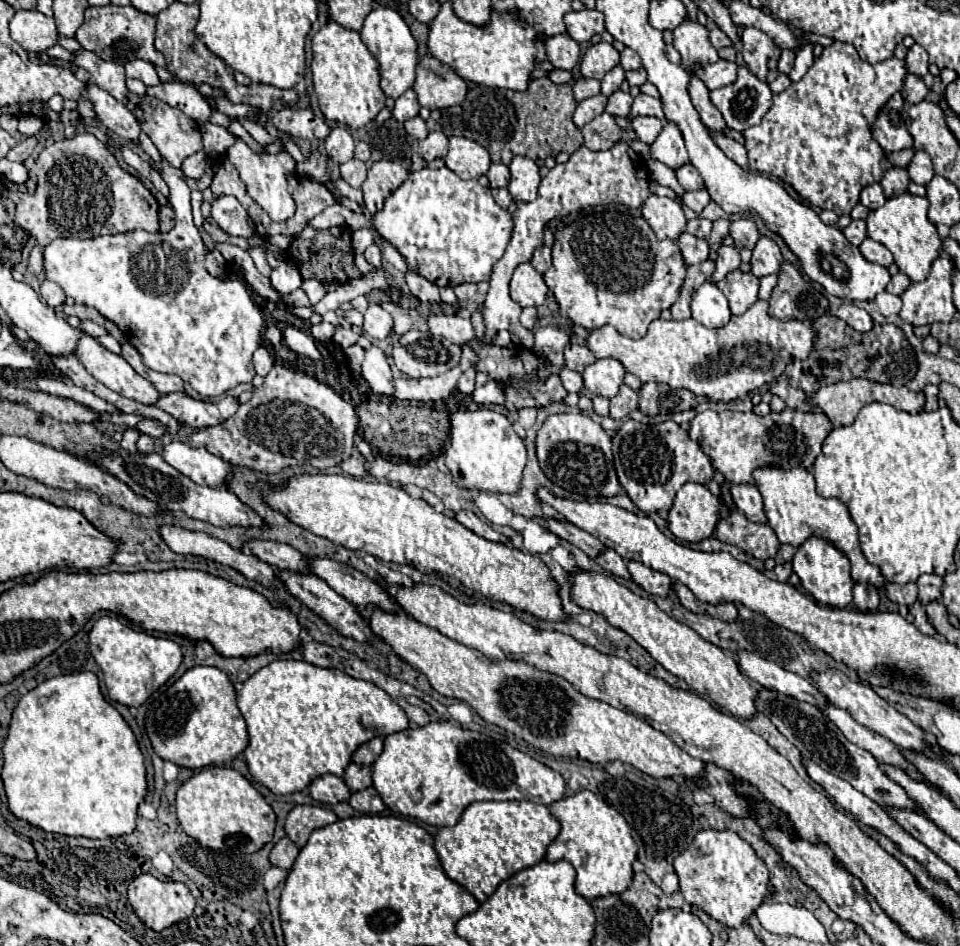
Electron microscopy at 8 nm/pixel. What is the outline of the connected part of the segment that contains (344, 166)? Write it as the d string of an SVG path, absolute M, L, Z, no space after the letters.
M349 159L347 163L341 163L341 177L351 187L361 187L365 177L367 177L367 165L357 161L357 159Z

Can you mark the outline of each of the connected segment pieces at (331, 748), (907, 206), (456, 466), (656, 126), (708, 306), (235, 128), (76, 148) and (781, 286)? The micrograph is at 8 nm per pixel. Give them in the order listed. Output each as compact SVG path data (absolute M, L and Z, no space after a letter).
M277 659L251 675L237 693L237 705L247 721L249 745L243 751L253 779L275 795L291 795L303 791L313 779L333 773L343 775L353 753L373 737L387 737L409 727L405 711L377 685L353 679L339 669L323 669L295 659Z
M903 193L887 199L887 203L875 211L869 211L867 217L867 235L883 243L895 257L899 271L911 277L911 281L923 281L929 275L931 263L941 255L941 237L937 227L927 217L929 199Z
M479 407L477 411L457 411L451 415L451 435L449 445L445 447L445 465L449 467L457 485L469 489L475 487L489 493L515 493L521 483L525 461L525 443L503 413Z
M635 117L631 119L631 125L633 125L633 131L637 133L639 141L651 145L655 141L655 137L659 135L663 123L657 119L657 117Z
M705 283L697 289L691 301L693 319L697 319L705 327L723 327L731 319L729 303L725 295L713 283Z
M233 119L233 121L229 123L229 127L227 127L227 129L229 129L233 135L241 137L241 139L243 139L243 141L245 141L249 147L253 147L255 151L261 151L261 145L259 145L259 143L257 143L257 141L255 141L255 139L253 139L253 137L251 137L251 135L249 135L245 129L243 129L243 125L241 125L237 119Z
M91 133L55 141L53 145L45 147L37 157L37 177L39 179L35 193L21 193L19 189L5 191L5 197L15 203L15 225L25 229L35 239L35 247L29 253L29 273L35 277L45 273L43 251L45 245L49 245L49 241L55 241L57 237L89 239L89 235L91 237L119 235L135 229L143 229L147 233L159 233L159 203L153 197L153 193L145 189L137 177L121 169L117 159L107 151L105 143L101 143Z
M785 261L779 271L779 281L769 299L769 315L775 319L811 319L823 317L827 299L803 279L799 269Z

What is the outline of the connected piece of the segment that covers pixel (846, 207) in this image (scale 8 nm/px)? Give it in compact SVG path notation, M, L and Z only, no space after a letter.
M835 41L833 45L825 47L821 57L813 59L813 65L801 81L791 83L789 89L773 97L773 105L765 113L761 125L743 131L745 149L749 153L749 169L789 183L813 207L831 209L837 215L849 215L859 201L861 189L865 185L881 181L887 169L887 157L871 137L869 127L885 101L903 89L905 75L905 61L897 57L871 65L867 61L861 61L857 51L847 43Z

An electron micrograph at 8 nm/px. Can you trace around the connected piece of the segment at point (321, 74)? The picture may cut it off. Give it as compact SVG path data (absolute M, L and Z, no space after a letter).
M329 21L313 35L311 49L313 49L311 63L313 85L325 119L331 123L341 123L349 129L361 129L369 121L373 121L377 113L385 107L387 97L379 87L381 73L377 59L369 53L367 45L361 41L359 31L351 31L335 21Z

